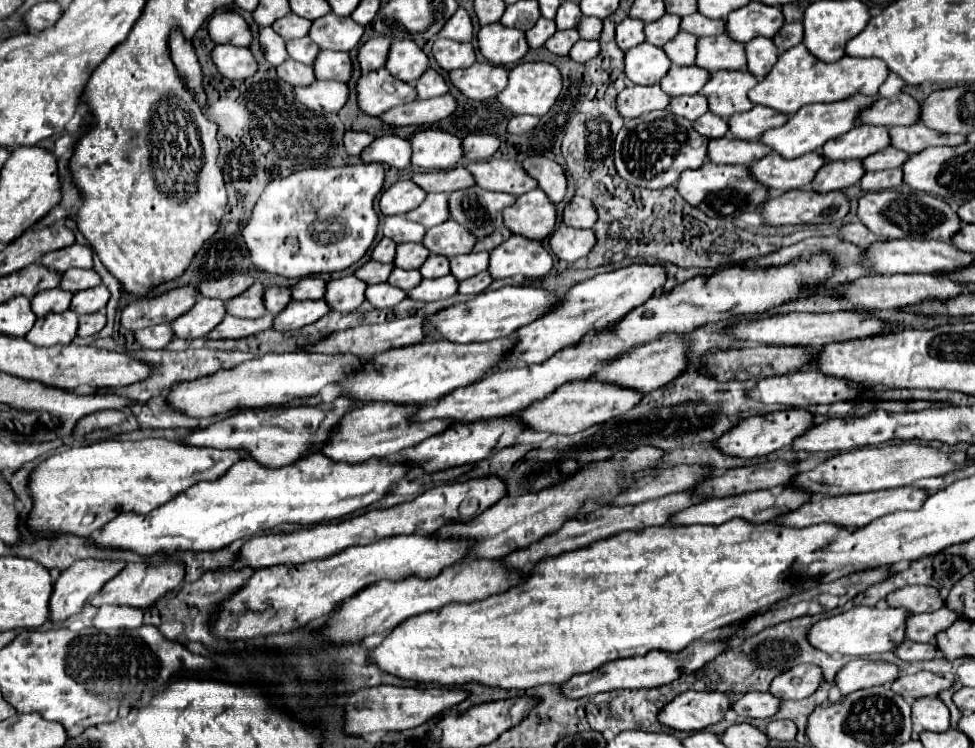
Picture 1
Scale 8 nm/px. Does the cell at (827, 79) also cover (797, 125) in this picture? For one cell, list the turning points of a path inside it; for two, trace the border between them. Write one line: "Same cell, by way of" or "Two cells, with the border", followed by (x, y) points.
Two cells, with the border (790, 116), (797, 114), (801, 107), (812, 105), (813, 103), (841, 102), (841, 99), (850, 98), (854, 94), (868, 96), (878, 94)

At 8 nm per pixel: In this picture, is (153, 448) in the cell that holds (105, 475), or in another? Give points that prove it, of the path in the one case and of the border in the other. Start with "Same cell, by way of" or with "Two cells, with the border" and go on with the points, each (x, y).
Same cell, by way of (131, 474)

